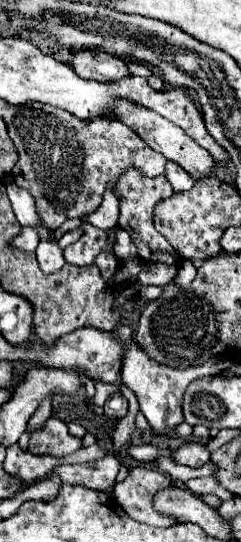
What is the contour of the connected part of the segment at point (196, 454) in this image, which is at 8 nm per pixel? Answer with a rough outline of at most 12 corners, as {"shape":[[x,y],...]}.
{"shape":[[185,443],[171,453],[175,463],[201,467],[211,453],[203,443]]}

